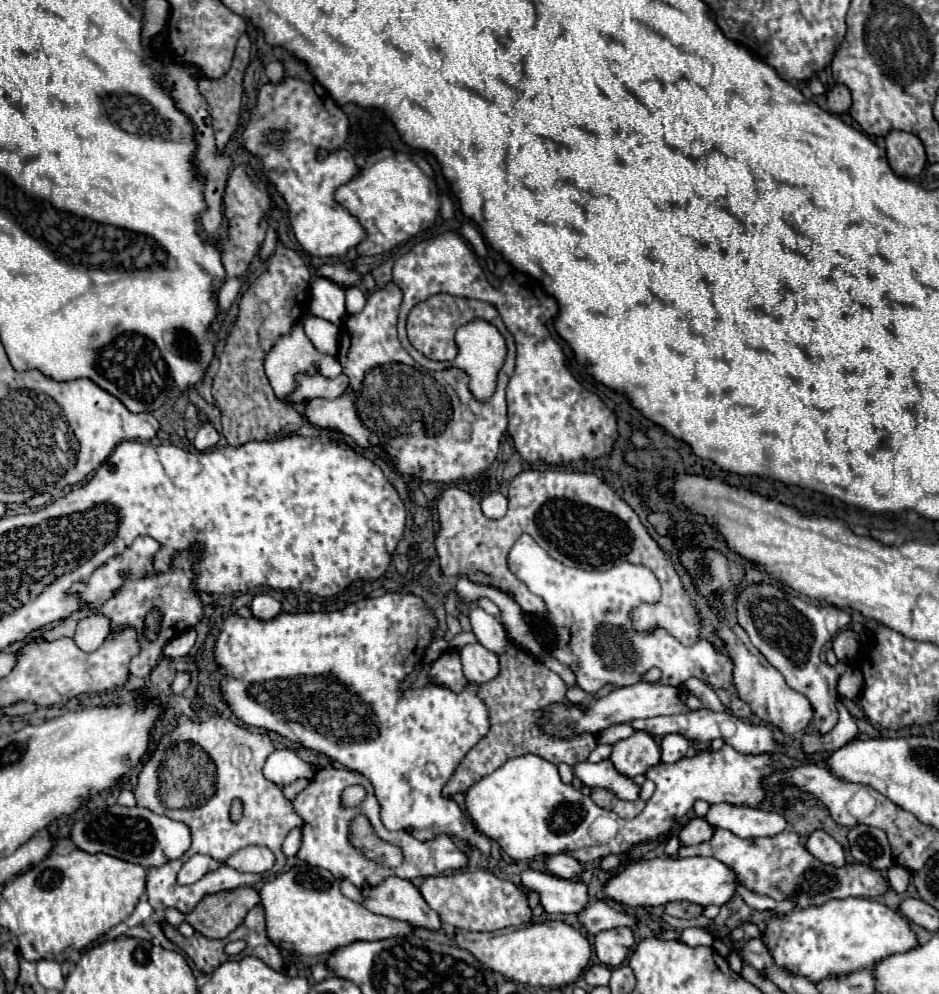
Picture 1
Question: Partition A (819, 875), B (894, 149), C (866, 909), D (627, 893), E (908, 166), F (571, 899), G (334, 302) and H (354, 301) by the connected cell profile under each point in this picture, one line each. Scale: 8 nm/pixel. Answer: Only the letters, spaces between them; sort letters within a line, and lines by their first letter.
A
B E
C
D
F
G
H

